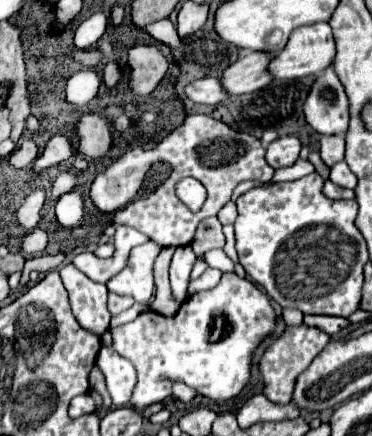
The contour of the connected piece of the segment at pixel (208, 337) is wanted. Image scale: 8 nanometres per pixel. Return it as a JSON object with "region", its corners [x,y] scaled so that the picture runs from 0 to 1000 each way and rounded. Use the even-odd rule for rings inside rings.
{"region":[[[608,624],[575,661],[516,674],[484,702],[473,725],[446,729],[398,711],[296,761],[301,798],[344,821],[371,853],[371,876],[349,913],[349,931],[366,940],[387,940],[403,927],[457,913],[468,872],[495,876],[575,917],[613,917],[640,908],[667,876],[677,807],[694,784],[737,761],[737,711],[720,679],[667,638]]]}

